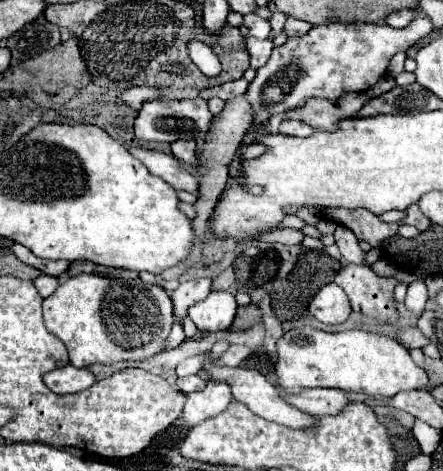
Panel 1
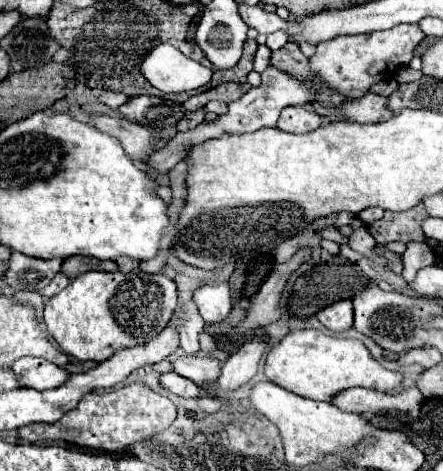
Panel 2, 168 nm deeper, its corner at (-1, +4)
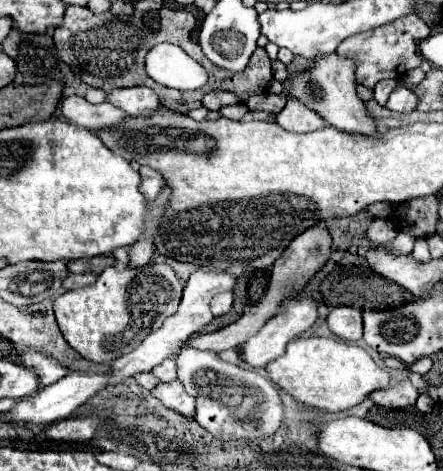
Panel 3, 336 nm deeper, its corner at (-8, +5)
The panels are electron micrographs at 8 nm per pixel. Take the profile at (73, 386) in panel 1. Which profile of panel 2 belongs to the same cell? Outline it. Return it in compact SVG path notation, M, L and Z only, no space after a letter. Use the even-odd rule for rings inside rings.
M39 357L17 359L13 363L13 371L19 375L19 379L25 387L31 387L37 391L57 389L71 377L71 373L65 371L63 367L57 367Z

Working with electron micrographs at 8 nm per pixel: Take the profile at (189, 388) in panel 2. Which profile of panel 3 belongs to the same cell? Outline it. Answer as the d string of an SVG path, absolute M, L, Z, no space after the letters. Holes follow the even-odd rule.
M178 380L174 382L166 382L166 384L158 384L156 388L150 390L154 398L158 398L166 408L186 416L186 418L192 418L194 416L194 398L184 394L184 388Z

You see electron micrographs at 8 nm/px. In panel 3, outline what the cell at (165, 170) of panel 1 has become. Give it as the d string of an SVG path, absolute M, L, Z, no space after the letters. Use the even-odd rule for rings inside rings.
M66 96L62 100L62 114L76 126L88 128L88 130L102 130L102 128L112 128L120 126L122 120L126 120L126 114L108 104L90 104L82 96Z

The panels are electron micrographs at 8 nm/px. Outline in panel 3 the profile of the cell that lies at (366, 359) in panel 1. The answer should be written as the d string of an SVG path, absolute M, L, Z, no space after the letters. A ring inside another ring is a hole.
M296 338L286 346L286 352L268 362L270 380L290 394L296 402L324 412L344 412L360 404L374 390L388 386L388 372L376 366L370 354L350 342L334 338Z

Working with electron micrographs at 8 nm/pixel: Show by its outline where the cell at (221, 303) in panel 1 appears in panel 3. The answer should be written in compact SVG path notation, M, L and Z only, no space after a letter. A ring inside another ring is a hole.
M222 292L222 294L216 294L210 302L210 308L212 308L212 314L214 316L222 316L226 314L230 308L232 308L232 292Z

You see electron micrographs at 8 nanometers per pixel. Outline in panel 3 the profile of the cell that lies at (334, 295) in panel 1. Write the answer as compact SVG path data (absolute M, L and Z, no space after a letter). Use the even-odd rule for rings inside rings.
M338 306L328 314L328 328L344 340L356 342L362 338L362 312L350 306Z

